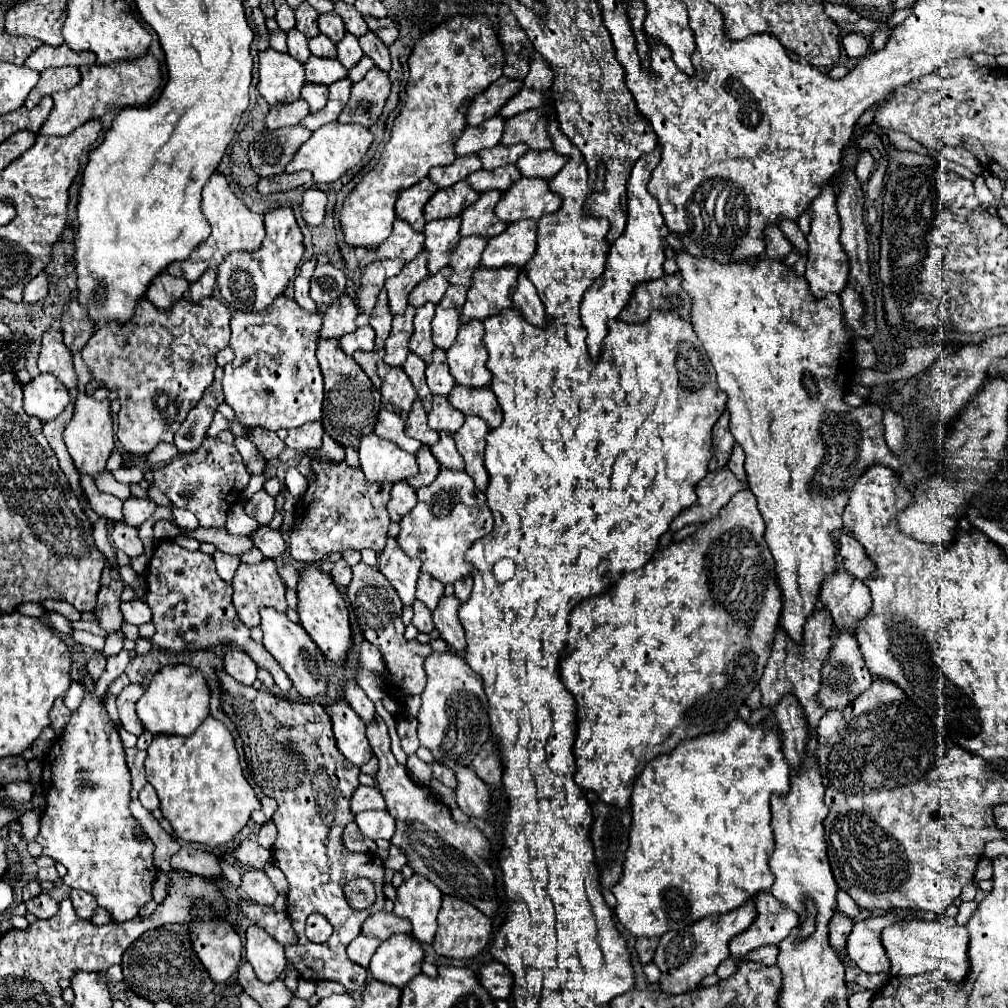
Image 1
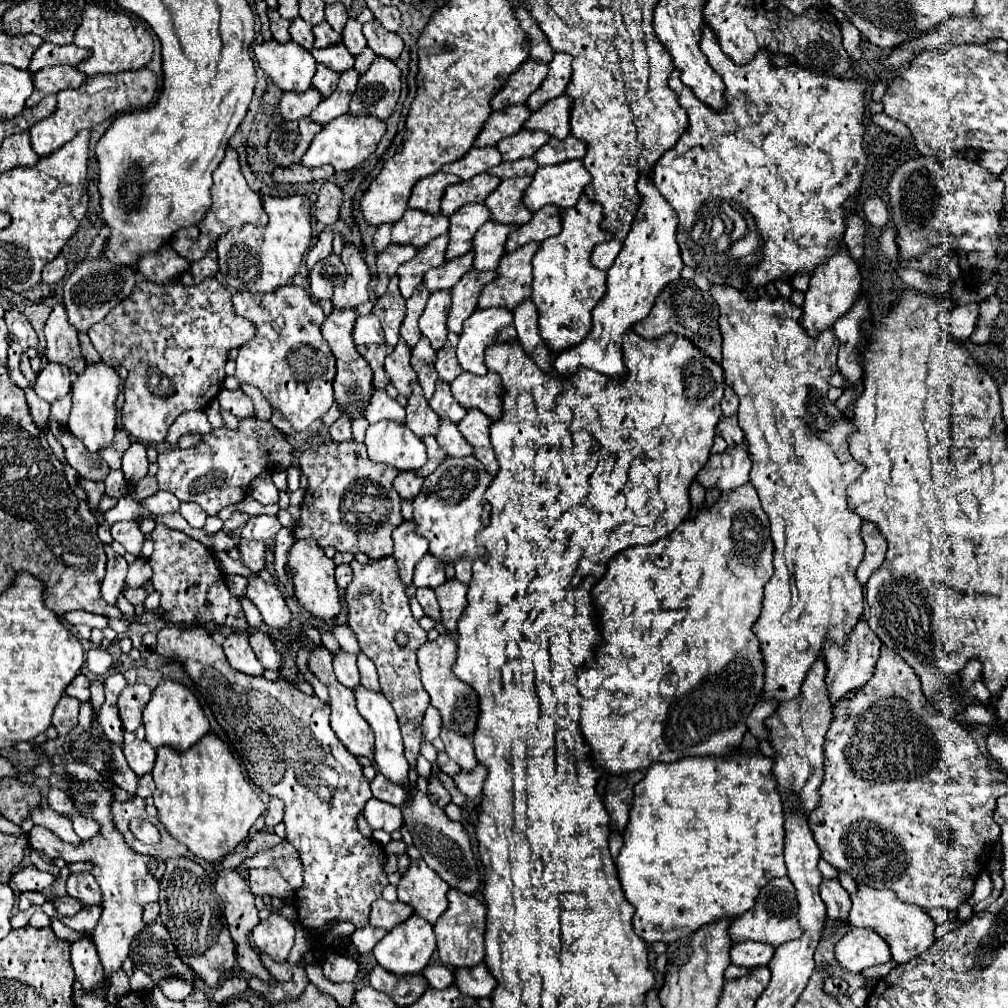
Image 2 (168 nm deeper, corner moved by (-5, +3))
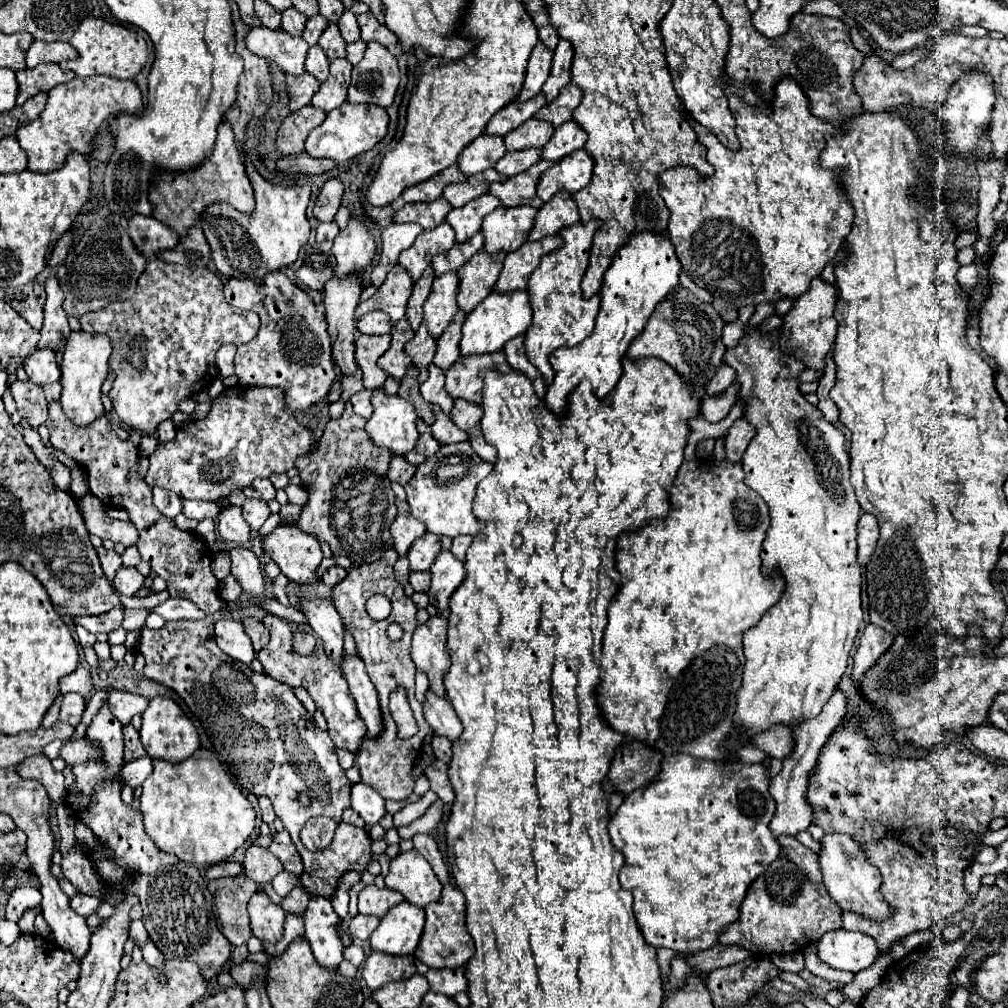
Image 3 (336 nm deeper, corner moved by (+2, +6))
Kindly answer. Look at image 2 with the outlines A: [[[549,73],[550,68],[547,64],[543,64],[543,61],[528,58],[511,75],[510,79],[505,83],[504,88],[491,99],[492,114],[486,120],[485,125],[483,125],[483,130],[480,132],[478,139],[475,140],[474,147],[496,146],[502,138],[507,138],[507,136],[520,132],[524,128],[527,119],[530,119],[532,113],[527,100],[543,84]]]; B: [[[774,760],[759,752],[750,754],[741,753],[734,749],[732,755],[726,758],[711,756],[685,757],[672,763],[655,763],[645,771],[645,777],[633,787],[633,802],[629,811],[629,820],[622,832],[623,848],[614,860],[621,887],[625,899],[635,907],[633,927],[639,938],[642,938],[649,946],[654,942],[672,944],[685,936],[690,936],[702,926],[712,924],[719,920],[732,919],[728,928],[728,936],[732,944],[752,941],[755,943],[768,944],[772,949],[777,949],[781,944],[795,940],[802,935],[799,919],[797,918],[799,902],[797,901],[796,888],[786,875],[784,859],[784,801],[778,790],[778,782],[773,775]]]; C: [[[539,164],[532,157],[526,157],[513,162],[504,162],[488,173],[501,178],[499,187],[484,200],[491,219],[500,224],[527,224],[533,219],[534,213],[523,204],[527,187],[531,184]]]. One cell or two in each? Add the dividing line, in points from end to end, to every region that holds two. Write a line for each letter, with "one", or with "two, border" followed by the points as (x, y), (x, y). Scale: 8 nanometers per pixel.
A: two, border (526, 103), (515, 103), (492, 111)
B: two, border (786, 875), (773, 877), (758, 892), (752, 906), (732, 919)
C: two, border (532, 177), (530, 175), (514, 176), (501, 180)

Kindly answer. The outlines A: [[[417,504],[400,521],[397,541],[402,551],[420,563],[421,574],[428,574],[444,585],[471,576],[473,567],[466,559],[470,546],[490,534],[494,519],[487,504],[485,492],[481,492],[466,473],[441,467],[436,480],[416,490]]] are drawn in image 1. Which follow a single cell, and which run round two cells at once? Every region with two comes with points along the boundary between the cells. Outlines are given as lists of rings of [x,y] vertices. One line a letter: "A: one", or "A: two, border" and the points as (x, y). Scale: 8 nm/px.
A: one

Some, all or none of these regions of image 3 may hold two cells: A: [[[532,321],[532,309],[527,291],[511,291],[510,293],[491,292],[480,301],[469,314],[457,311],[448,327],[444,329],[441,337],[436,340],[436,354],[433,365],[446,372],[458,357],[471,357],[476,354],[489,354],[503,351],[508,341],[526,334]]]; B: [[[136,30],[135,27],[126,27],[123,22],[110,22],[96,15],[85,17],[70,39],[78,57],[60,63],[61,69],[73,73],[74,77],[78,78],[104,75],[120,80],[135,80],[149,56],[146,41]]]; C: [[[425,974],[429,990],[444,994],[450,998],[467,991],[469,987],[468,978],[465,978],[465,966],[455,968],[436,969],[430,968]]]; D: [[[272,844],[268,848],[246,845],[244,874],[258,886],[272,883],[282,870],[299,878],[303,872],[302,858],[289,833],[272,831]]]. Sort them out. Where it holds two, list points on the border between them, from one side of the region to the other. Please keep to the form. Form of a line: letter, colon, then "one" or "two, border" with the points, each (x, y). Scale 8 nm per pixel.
A: two, border (467, 314), (460, 327), (458, 348), (461, 355)
B: one
C: one
D: two, border (266, 848), (281, 862), (284, 869)

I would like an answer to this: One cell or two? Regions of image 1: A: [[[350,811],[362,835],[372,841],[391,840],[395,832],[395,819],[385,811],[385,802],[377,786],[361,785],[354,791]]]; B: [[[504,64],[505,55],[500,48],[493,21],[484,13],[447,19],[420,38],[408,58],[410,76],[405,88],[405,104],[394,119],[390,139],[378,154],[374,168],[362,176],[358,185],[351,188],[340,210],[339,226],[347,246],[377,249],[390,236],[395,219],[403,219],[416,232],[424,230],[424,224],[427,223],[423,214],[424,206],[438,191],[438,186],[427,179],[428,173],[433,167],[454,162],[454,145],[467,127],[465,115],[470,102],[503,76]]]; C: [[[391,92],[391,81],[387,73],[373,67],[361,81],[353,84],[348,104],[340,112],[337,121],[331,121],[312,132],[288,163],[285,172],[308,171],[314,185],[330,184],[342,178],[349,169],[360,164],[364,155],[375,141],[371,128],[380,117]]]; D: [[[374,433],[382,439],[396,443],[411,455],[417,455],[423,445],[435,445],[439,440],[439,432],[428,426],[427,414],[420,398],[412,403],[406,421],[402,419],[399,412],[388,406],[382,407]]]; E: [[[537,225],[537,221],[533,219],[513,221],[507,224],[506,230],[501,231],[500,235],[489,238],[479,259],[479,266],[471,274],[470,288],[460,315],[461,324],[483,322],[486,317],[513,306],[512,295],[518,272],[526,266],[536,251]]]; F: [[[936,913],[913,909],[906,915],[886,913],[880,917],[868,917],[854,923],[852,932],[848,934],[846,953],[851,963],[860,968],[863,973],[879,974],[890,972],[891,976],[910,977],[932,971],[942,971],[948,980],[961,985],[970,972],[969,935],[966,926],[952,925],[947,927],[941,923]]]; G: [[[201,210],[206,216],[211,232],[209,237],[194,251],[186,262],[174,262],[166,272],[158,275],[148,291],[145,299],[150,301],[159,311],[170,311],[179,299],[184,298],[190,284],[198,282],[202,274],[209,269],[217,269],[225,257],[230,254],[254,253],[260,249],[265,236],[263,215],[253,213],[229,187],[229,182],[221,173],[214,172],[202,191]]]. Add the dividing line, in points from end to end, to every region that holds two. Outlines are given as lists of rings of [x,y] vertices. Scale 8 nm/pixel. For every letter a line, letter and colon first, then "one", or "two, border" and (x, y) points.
A: two, border (384, 810), (362, 810), (355, 814)
B: two, border (426, 178), (424, 177), (404, 188), (398, 194), (394, 203), (394, 212), (397, 218)
C: two, border (337, 121), (355, 123), (370, 130)
D: two, border (405, 421), (404, 431), (423, 444)
E: two, border (479, 267), (499, 269), (502, 266), (515, 265), (519, 269)
F: two, border (937, 919), (899, 921), (891, 923), (881, 933), (881, 944), (889, 959), (889, 971)
G: two, border (166, 272), (179, 277), (191, 283)

